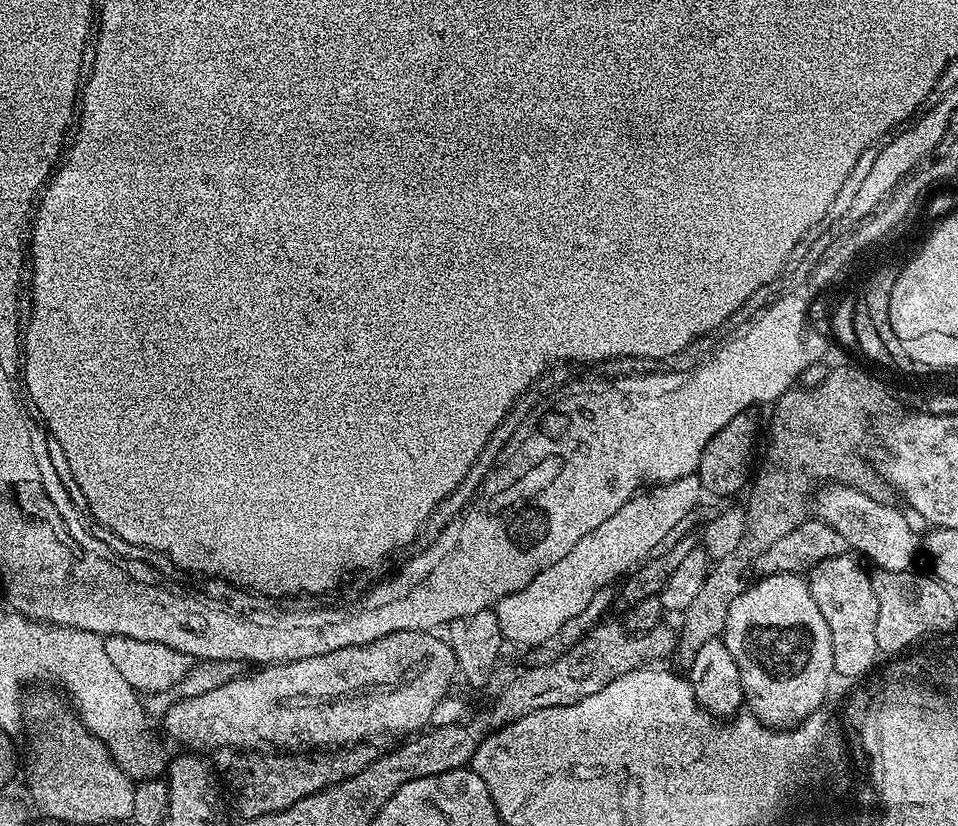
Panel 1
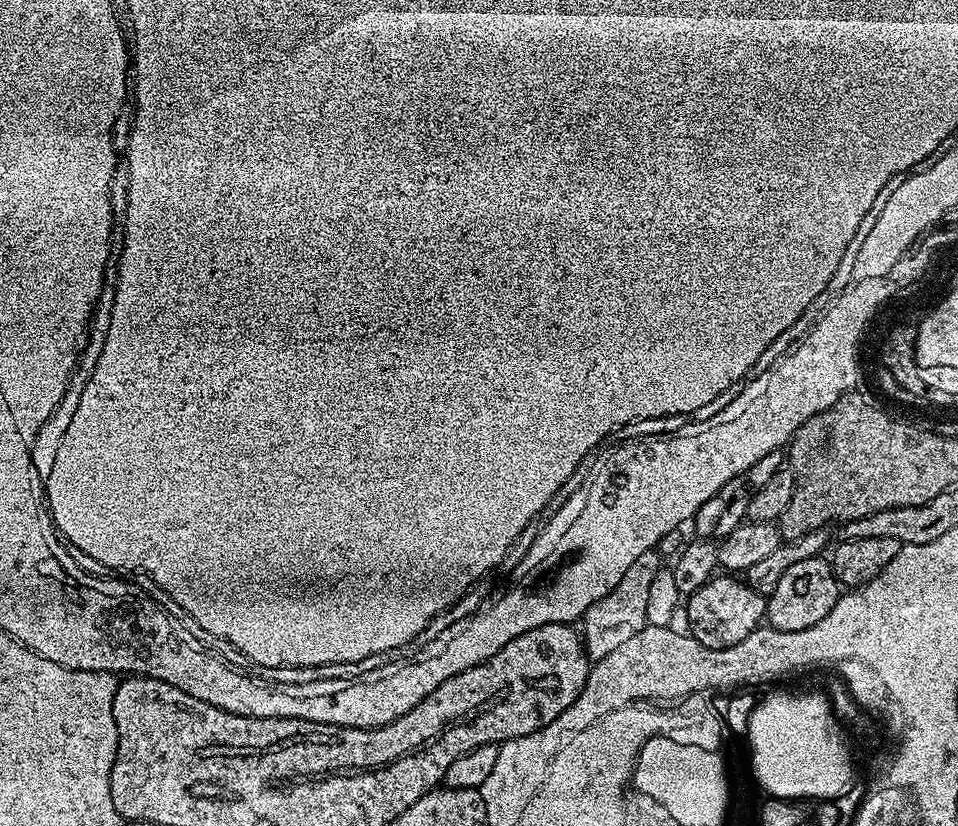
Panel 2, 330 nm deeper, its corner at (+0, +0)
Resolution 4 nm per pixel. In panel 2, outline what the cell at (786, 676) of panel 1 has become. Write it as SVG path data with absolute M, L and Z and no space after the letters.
M815 556L806 558L806 562L794 562L794 566L782 574L778 586L774 586L774 594L767 597L767 623L787 632L801 632L810 626L818 626L818 622L822 622L822 618L834 610L841 594L842 585L832 573L832 565L827 559Z

